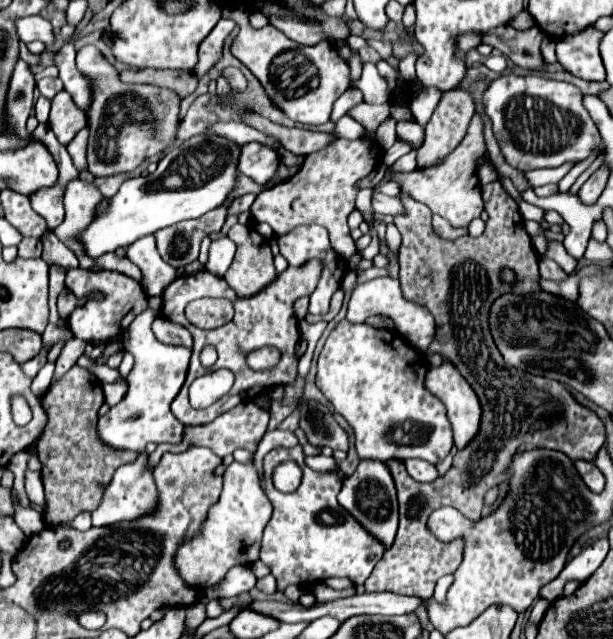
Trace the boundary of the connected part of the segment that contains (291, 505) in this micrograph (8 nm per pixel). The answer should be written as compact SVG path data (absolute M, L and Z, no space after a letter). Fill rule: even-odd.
M301 445L289 449L289 447L277 447L273 451L269 451L265 455L263 461L265 467L265 493L269 495L271 503L273 503L273 517L265 527L263 533L263 545L261 545L261 561L271 569L273 577L277 579L277 591L285 591L285 587L289 585L301 585L301 583L315 583L321 579L329 579L329 577L347 577L351 579L355 585L363 585L365 579L371 575L375 563L383 557L385 553L385 545L375 539L349 511L345 511L339 501L337 495L343 487L343 477L337 471L313 471L305 465L303 461L303 449ZM283 461L297 461L297 465L303 469L303 481L297 487L297 491L293 493L281 493L273 487L271 475L275 471L277 465L281 465ZM293 523L297 523L297 545L293 543Z

